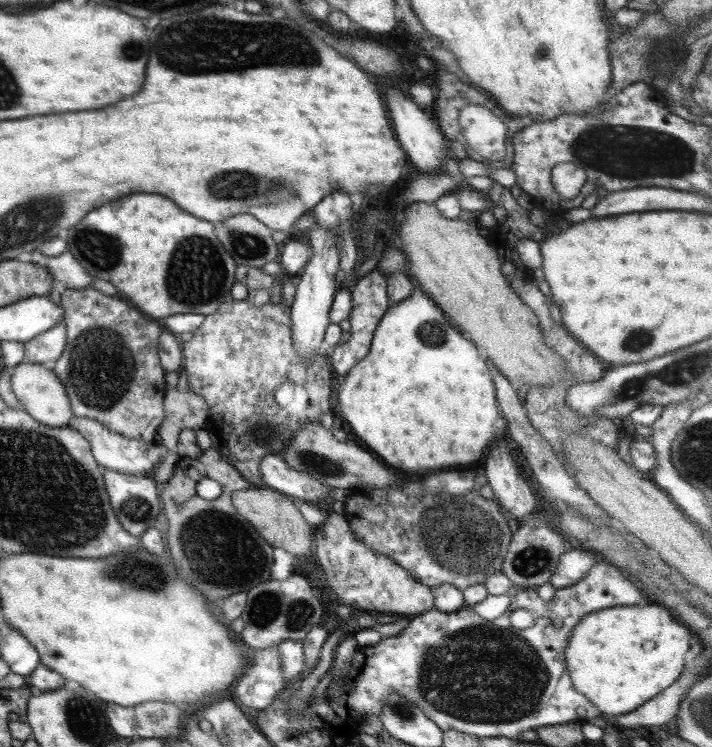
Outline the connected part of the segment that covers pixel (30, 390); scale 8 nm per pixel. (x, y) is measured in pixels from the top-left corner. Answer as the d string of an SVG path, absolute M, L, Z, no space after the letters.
M19 363L10 370L9 384L11 392L16 396L16 399L22 405L22 409L33 420L49 426L49 428L59 428L68 426L69 420L73 416L70 409L65 389L57 375L49 366L41 366L35 363Z

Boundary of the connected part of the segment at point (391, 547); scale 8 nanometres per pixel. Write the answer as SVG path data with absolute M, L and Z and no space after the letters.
M407 476L398 480L405 482L386 488L359 485L345 497L343 518L360 543L380 552L429 588L451 584L463 591L500 572L513 530L493 499L481 498L477 492L463 496L430 494L422 492L420 480L407 480Z

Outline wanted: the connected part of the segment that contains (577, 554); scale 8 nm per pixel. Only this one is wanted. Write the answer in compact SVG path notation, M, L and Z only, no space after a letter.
M570 548L559 555L557 564L549 578L549 585L553 589L561 589L579 582L585 578L587 570L598 562L595 554L580 548Z

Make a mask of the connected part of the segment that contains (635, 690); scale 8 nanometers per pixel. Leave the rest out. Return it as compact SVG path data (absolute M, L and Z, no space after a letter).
M654 600L585 614L567 637L565 668L579 694L607 718L633 712L675 682L689 656L690 630Z

